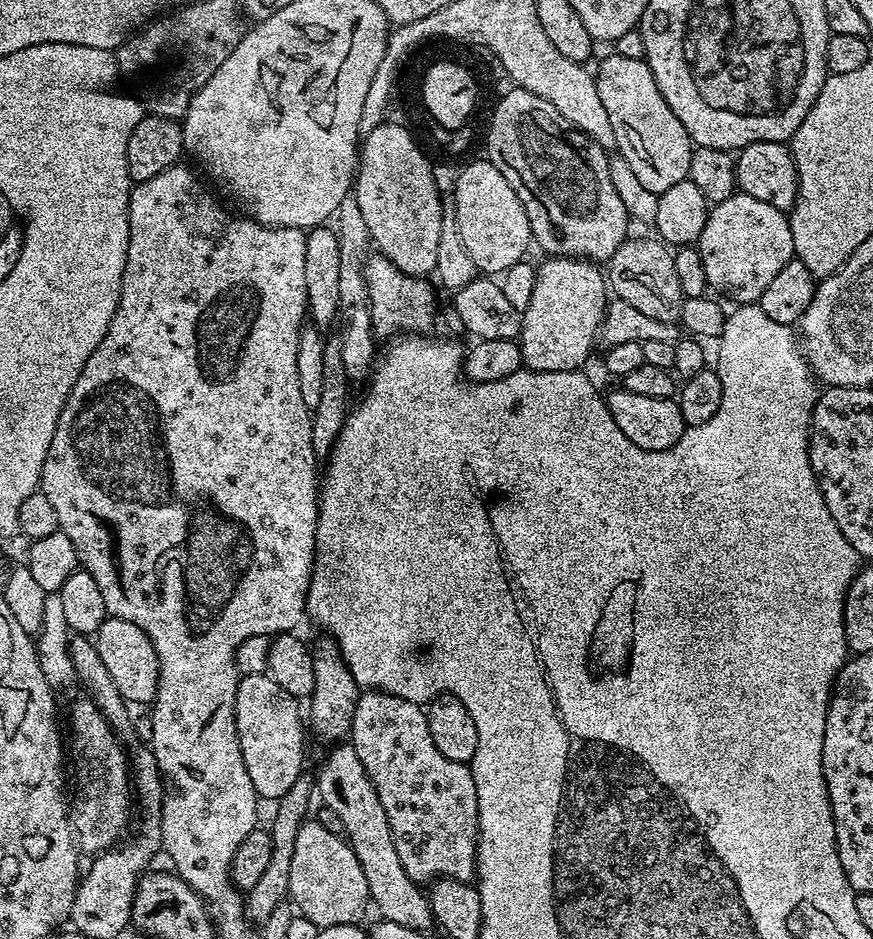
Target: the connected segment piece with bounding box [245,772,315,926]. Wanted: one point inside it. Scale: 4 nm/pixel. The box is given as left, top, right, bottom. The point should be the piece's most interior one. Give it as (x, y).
(272, 887)

